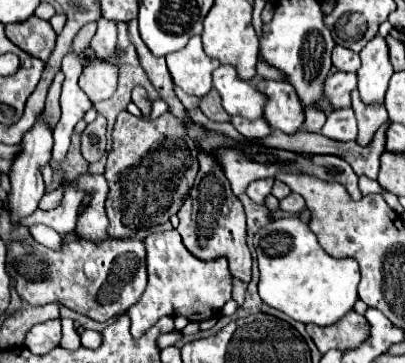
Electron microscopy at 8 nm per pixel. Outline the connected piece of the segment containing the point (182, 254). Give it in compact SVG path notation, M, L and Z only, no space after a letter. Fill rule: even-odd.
M175 229L145 237L145 247L147 247L149 283L141 299L127 309L133 337L141 337L165 315L169 317L181 315L187 317L189 321L203 321L219 315L219 309L231 299L233 275L227 269L229 267L227 257L219 257L213 261L201 261L193 257L193 253L185 249Z

